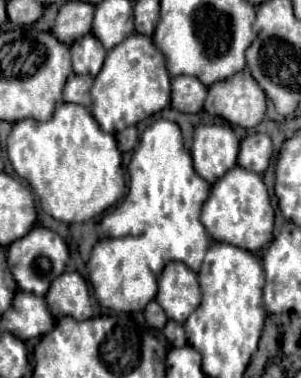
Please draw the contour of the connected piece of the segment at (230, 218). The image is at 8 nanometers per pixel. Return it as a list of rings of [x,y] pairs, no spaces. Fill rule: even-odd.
[[[241,166],[229,170],[225,178],[217,180],[211,186],[211,194],[201,210],[201,224],[217,242],[227,242],[249,252],[267,246],[273,240],[273,208],[263,178]]]

